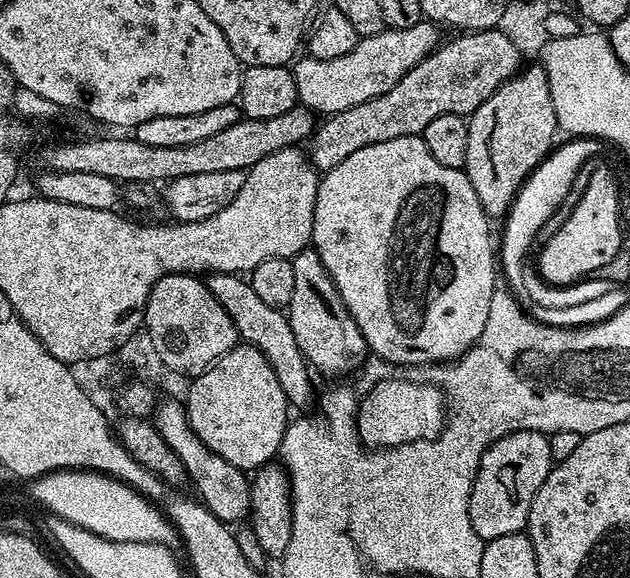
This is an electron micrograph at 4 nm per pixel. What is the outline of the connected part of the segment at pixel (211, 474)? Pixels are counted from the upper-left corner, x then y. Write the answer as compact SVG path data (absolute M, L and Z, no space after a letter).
M161 401L154 411L154 425L156 431L162 436L162 440L166 440L166 444L170 444L178 460L182 460L188 473L191 489L196 489L195 497L203 502L207 510L214 512L214 516L218 516L229 524L239 523L249 517L252 508L252 488L249 475L239 470L234 464L230 464L230 460L222 460L218 452L210 452L210 448L206 448L206 444L198 440L194 428L190 428L188 412L183 401Z

